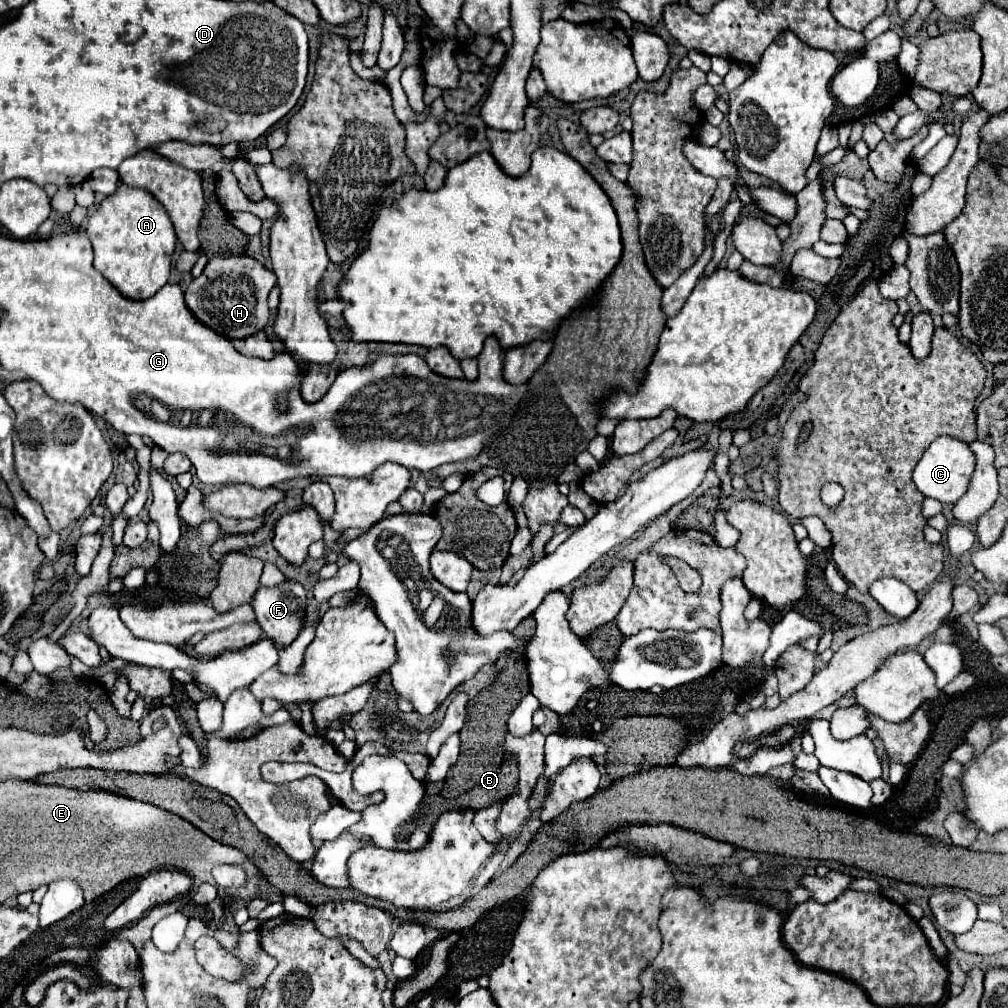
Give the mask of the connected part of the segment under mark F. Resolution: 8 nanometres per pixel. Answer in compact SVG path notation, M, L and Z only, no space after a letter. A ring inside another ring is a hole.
M286 582L280 588L260 588L254 596L252 608L256 612L256 622L264 630L264 634L274 642L278 650L288 648L298 634L302 632L302 622L306 616L306 590L298 582Z

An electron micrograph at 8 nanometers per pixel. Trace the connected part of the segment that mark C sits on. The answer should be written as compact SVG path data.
M940 436L930 444L922 460L918 462L914 470L914 484L924 496L940 500L942 504L954 504L966 494L970 478L974 474L974 464L976 464L976 456L968 444L958 442L956 438L950 436Z

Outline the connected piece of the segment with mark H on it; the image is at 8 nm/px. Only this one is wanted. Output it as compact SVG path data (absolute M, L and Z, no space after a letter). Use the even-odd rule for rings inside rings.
M252 256L246 258L210 258L202 276L194 278L186 292L184 300L188 310L196 316L198 322L210 330L222 334L228 340L248 338L260 332L268 322L268 292L276 286L276 274L266 270Z

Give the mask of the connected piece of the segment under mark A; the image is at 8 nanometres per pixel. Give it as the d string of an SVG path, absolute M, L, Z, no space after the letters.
M120 184L118 190L104 198L90 216L86 234L94 248L94 268L124 298L146 300L168 284L176 234L166 210L162 210L146 190L134 190Z

